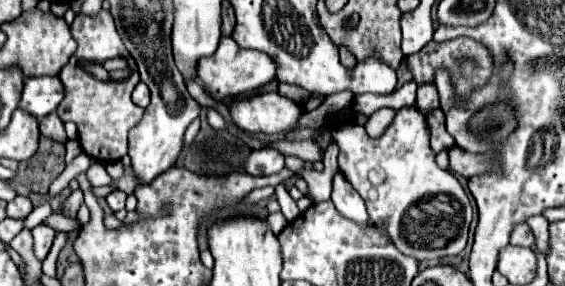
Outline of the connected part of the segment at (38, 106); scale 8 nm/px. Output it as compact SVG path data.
M26 77L20 107L34 117L46 117L62 103L64 95L58 77Z

